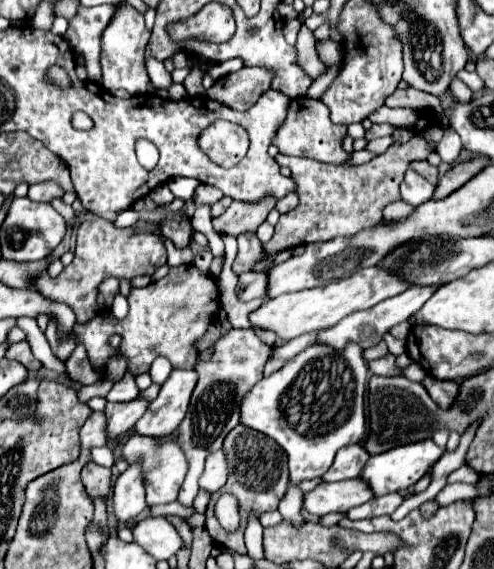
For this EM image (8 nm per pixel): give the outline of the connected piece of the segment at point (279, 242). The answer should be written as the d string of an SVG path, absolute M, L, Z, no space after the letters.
M441 116L437 126L429 132L429 136L425 140L415 134L409 142L391 144L385 154L381 154L361 166L349 166L349 164L331 166L331 164L323 164L323 162L317 162L311 158L279 154L275 160L281 166L289 166L293 172L293 178L297 180L299 206L279 218L273 238L263 244L263 250L267 250L267 258L263 258L263 262L257 262L251 270L259 272L259 270L267 268L275 260L275 256L283 250L289 250L289 248L295 248L301 244L309 244L309 242L327 242L337 236L353 236L361 230L377 226L381 222L383 208L389 202L401 200L399 184L401 184L409 164L413 160L427 158L431 152L429 140L433 140L433 144L439 142L447 128L449 128L449 120L445 116Z

